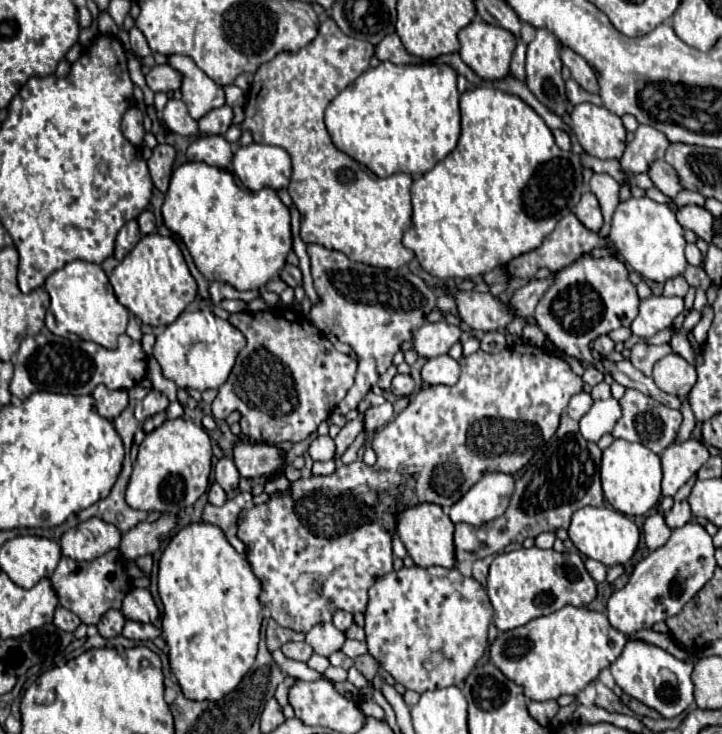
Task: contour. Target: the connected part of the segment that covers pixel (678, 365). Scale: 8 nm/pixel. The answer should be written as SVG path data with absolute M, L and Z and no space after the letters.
M671 352L665 358L655 362L653 380L663 392L685 398L691 392L691 388L693 388L693 384L697 380L695 364L687 362L679 354Z

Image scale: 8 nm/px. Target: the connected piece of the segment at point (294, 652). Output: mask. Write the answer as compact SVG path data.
M287 642L281 646L283 654L291 660L299 660L299 662L307 662L309 656L313 654L313 648L307 642Z

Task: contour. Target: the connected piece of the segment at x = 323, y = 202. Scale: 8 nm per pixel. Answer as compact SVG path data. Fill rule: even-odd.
M325 18L319 26L317 38L307 48L295 54L281 52L277 54L277 58L265 62L255 72L255 80L247 92L245 120L241 128L251 130L253 140L257 144L273 144L289 152L293 162L293 174L287 190L301 214L301 238L305 244L317 242L329 250L339 250L347 258L353 258L355 262L363 262L369 266L401 268L409 264L413 258L413 252L401 244L405 230L411 226L411 192L409 192L411 176L409 174L393 174L387 178L373 176L363 164L355 162L351 156L335 148L323 120L329 102L369 68L373 52L375 46L371 42L355 40L341 34L333 18Z

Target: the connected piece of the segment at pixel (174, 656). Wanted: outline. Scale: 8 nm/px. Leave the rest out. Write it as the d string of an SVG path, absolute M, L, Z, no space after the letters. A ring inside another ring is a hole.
M195 522L195 524L189 524L185 528L181 528L167 544L167 548L163 550L161 554L161 560L159 560L159 596L163 596L163 606L165 606L165 614L163 614L163 638L167 640L169 644L169 664L171 664L171 670L183 690L183 694L187 698L193 698L193 700L221 700L225 694L229 694L229 690L235 690L237 684L241 682L241 678L249 672L249 666L253 664L253 658L257 654L257 644L259 644L259 630L261 630L261 602L259 602L259 592L261 592L261 582L259 578L253 574L251 570L251 564L227 542L223 530L215 524L209 524L209 522Z

